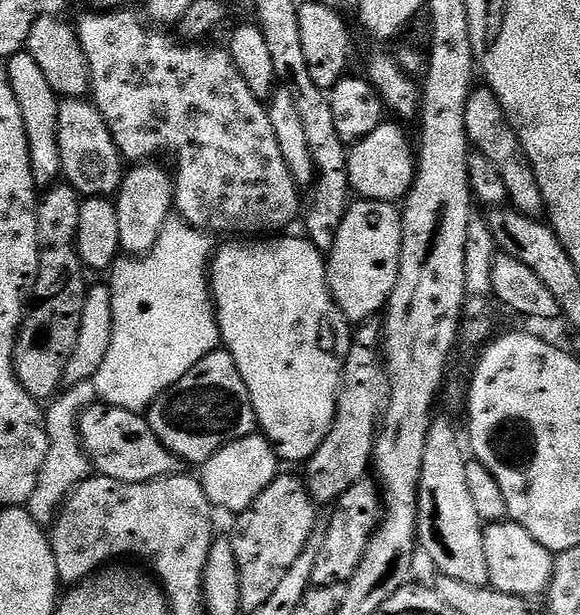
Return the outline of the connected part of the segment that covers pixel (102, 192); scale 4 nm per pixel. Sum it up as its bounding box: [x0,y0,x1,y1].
[56,99,125,199]

